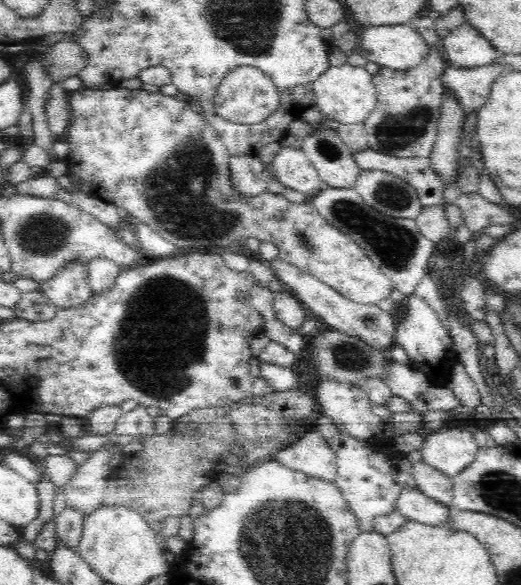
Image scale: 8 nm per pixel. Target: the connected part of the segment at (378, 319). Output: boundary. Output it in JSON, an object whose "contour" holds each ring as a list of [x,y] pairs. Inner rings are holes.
{"contour":[[[277,258],[269,262],[277,278],[284,284],[285,288],[296,297],[305,307],[309,308],[318,320],[324,322],[334,330],[347,335],[357,337],[366,344],[383,350],[386,353],[395,346],[396,329],[395,320],[387,311],[383,311],[377,304],[359,304],[344,296],[341,296],[334,288],[327,286],[318,278],[303,272],[294,264]]]}

